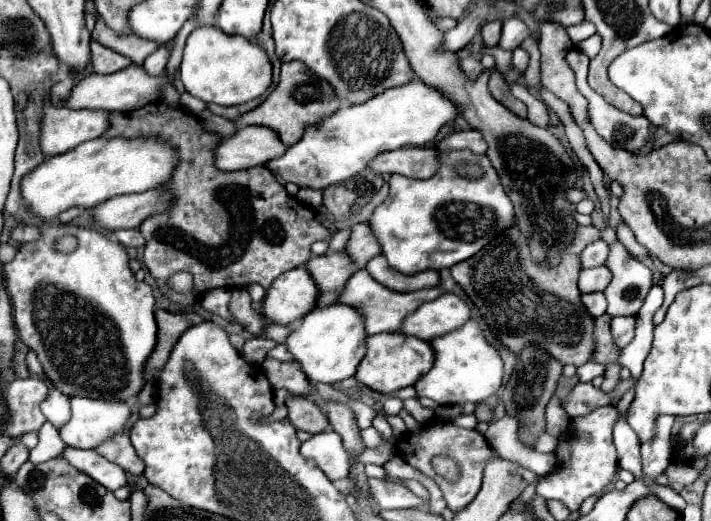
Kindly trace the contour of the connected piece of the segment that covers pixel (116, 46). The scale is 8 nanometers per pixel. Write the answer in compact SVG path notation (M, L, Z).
M98 15L98 23L92 31L92 39L102 43L104 47L110 47L110 49L118 51L120 55L130 57L134 65L142 65L144 59L158 49L158 45L152 43L152 41L140 39L136 35L120 35L120 33L110 31L110 27L106 27L106 23L102 21L100 15Z

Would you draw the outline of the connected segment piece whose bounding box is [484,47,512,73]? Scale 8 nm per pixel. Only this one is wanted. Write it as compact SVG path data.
M484 47L484 51L496 57L496 67L498 67L500 73L508 73L508 69L510 69L510 59L512 59L512 53L510 53L510 51L504 51L504 49L500 49L500 47L490 47L490 49Z

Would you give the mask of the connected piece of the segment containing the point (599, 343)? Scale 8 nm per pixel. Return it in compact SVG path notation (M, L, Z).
M602 315L600 319L594 321L594 355L592 359L598 363L604 363L606 369L618 367L616 359L618 359L618 347L610 335L610 317Z

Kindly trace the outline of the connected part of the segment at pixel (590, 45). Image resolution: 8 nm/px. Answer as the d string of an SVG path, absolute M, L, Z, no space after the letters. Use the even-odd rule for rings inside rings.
M596 33L596 35L592 35L592 37L588 37L584 43L578 43L576 45L580 51L584 51L590 59L594 59L596 55L598 55L598 51L600 51L600 47L602 47L602 39L600 39L600 35Z

